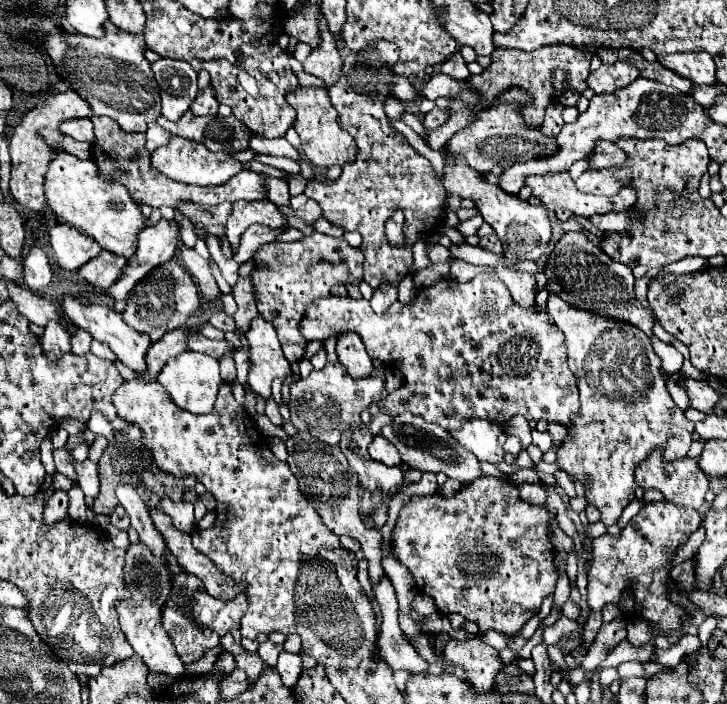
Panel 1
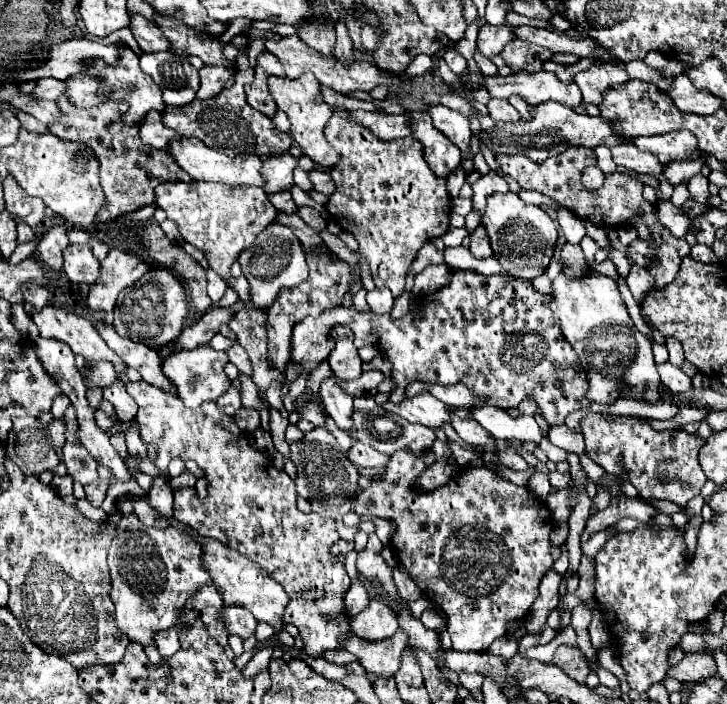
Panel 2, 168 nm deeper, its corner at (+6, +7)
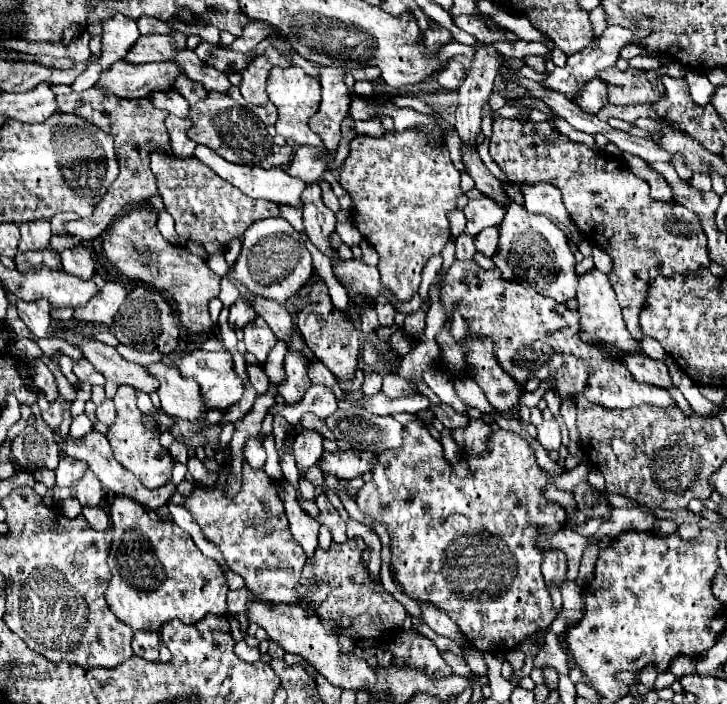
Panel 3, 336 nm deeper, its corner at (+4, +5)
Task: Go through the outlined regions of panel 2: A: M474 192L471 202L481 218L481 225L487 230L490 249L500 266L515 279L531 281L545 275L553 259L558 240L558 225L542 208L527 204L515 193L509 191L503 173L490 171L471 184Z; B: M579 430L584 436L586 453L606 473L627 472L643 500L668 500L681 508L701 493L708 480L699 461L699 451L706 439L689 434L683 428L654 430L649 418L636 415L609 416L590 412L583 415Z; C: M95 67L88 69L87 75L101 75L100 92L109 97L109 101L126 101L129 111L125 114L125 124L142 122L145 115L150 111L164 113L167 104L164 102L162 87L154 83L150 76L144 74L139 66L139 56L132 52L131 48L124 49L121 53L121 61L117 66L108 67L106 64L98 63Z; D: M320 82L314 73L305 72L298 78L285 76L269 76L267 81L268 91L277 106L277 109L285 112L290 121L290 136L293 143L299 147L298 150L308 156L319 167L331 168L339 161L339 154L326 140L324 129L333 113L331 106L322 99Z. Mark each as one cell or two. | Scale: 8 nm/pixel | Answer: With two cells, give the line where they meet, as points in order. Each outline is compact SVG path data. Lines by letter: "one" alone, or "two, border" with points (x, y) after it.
A: two, border (509, 191), (493, 193), (486, 200), (482, 217)
B: one
C: one
D: one

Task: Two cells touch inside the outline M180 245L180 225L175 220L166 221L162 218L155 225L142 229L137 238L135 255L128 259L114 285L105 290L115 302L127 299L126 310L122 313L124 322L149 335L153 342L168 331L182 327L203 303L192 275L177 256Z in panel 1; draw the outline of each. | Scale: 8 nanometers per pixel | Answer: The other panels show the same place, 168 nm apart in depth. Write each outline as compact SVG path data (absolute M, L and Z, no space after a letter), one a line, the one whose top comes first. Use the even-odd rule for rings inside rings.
M160 219L155 225L150 225L142 229L137 238L137 251L134 256L128 259L126 267L123 269L123 273L115 281L114 285L106 289L105 292L115 299L115 302L120 302L127 298L131 289L136 286L136 283L143 279L146 274L152 268L156 268L157 265L165 263L170 259L177 257L180 251L180 225L174 221L166 221L166 219Z
M178 256L152 268L136 283L126 299L126 310L122 313L124 322L149 335L153 342L161 339L168 331L182 327L203 303L201 295L198 295L196 283L192 281L192 275L185 269Z

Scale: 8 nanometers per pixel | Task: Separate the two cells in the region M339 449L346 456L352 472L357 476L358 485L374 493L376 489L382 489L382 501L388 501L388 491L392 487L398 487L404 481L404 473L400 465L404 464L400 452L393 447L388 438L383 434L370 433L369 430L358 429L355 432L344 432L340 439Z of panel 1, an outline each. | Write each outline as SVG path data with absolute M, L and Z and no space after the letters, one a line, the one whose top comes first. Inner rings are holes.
M365 429L344 432L339 449L346 456L361 489L368 489L370 493L382 489L382 501L388 501L388 491L404 481L404 473L400 466L390 467L370 458L367 448L374 437Z
M377 434L368 444L368 454L374 462L379 461L380 464L390 467L400 466L404 464L401 459L400 452L396 447L393 447L388 441L388 438L383 437L383 434Z

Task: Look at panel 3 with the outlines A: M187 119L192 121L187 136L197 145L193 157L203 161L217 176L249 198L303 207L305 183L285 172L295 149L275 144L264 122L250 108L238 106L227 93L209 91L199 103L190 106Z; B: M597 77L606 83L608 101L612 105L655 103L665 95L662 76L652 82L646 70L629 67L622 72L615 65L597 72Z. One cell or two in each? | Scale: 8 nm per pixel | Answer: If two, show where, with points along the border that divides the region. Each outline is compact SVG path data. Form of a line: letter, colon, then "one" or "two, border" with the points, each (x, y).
A: two, border (197, 145), (203, 144), (235, 163), (255, 164), (264, 167), (271, 165), (284, 167)
B: one

